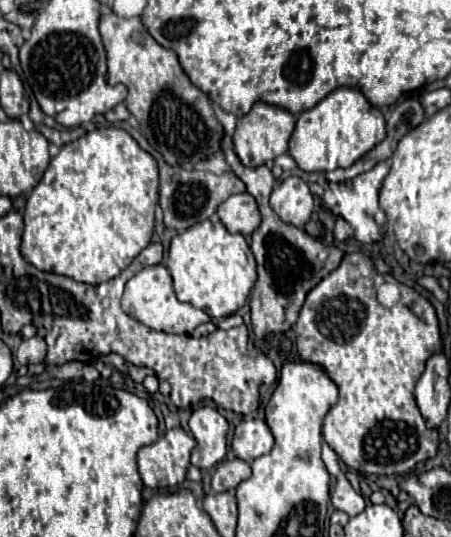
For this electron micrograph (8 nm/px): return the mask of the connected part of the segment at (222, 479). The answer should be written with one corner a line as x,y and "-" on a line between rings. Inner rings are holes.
239,458
225,460
217,466
215,474
211,476
211,488
215,492
225,492
235,488
239,482
247,480
251,476
251,466

